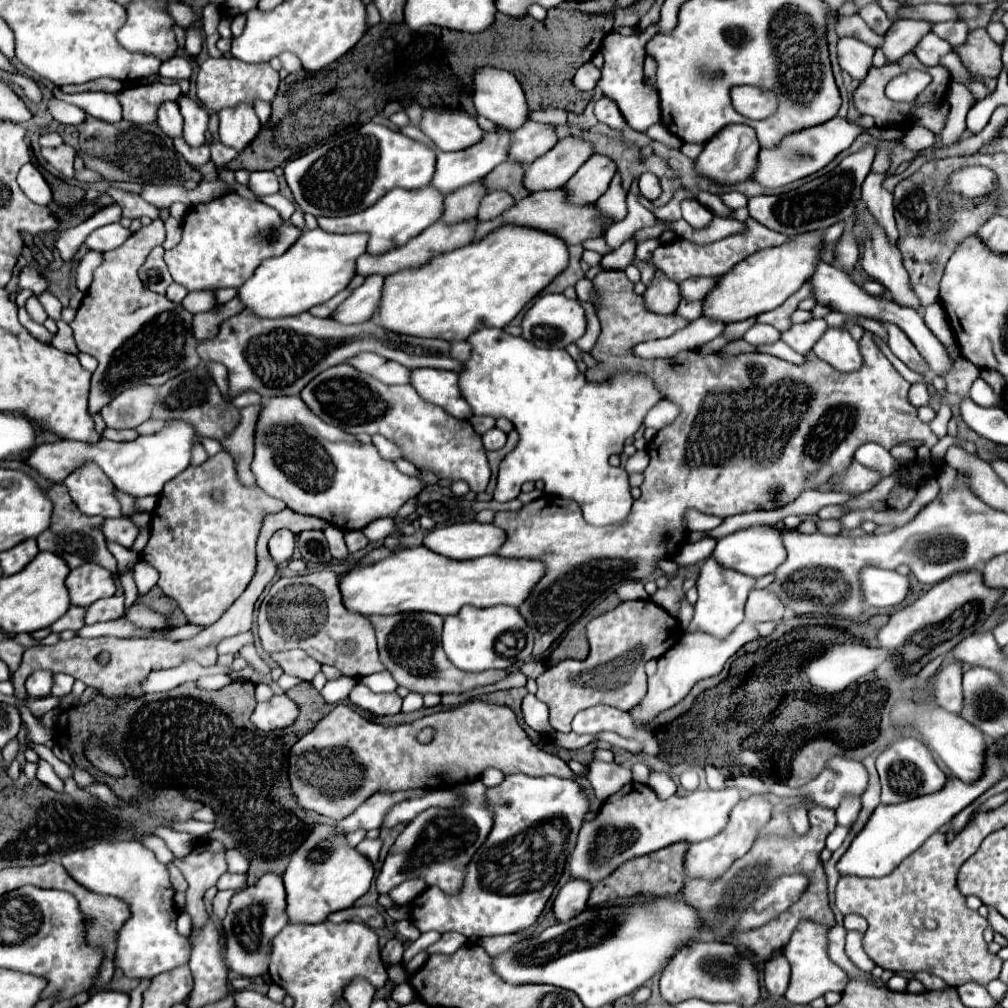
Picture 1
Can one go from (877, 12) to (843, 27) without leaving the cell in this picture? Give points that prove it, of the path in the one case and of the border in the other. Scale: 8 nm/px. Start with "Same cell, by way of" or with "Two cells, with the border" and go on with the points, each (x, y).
Two cells, with the border (859, 13), (859, 16), (867, 23), (867, 26), (871, 27), (871, 30), (874, 30), (875, 32), (884, 35)

